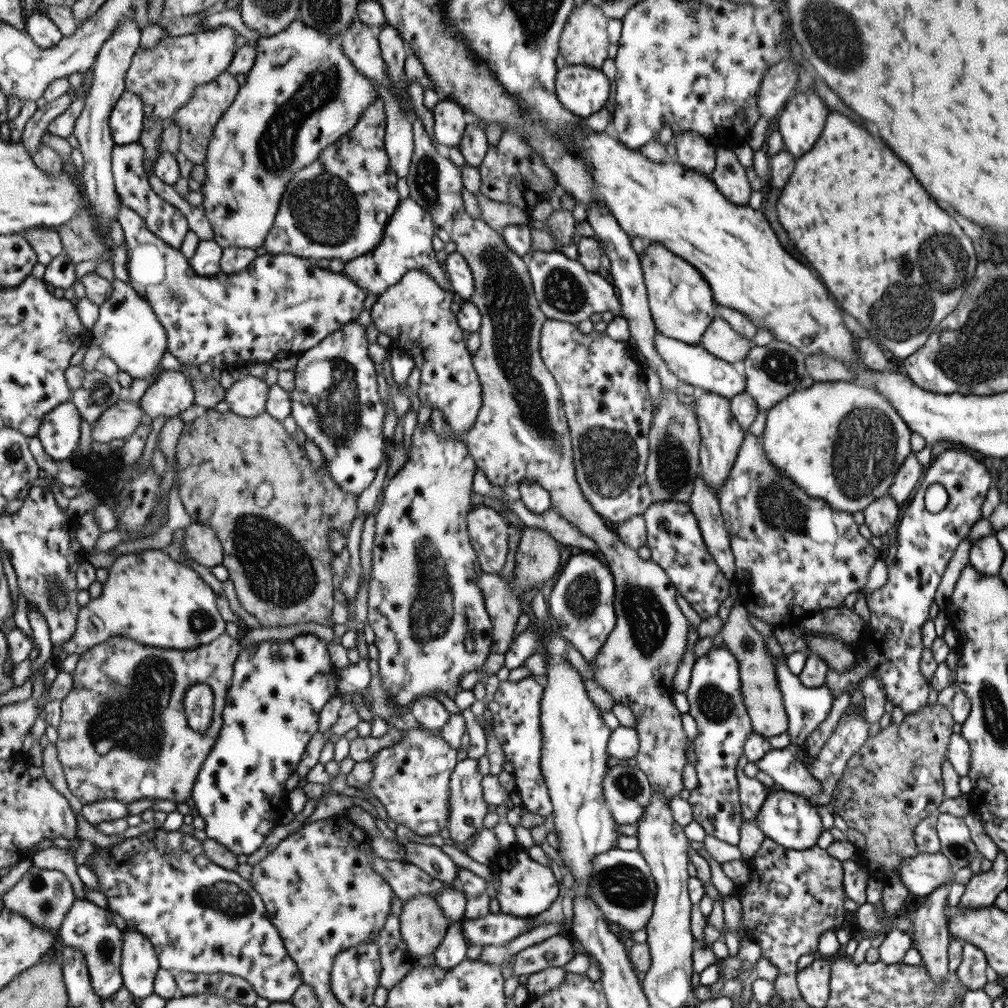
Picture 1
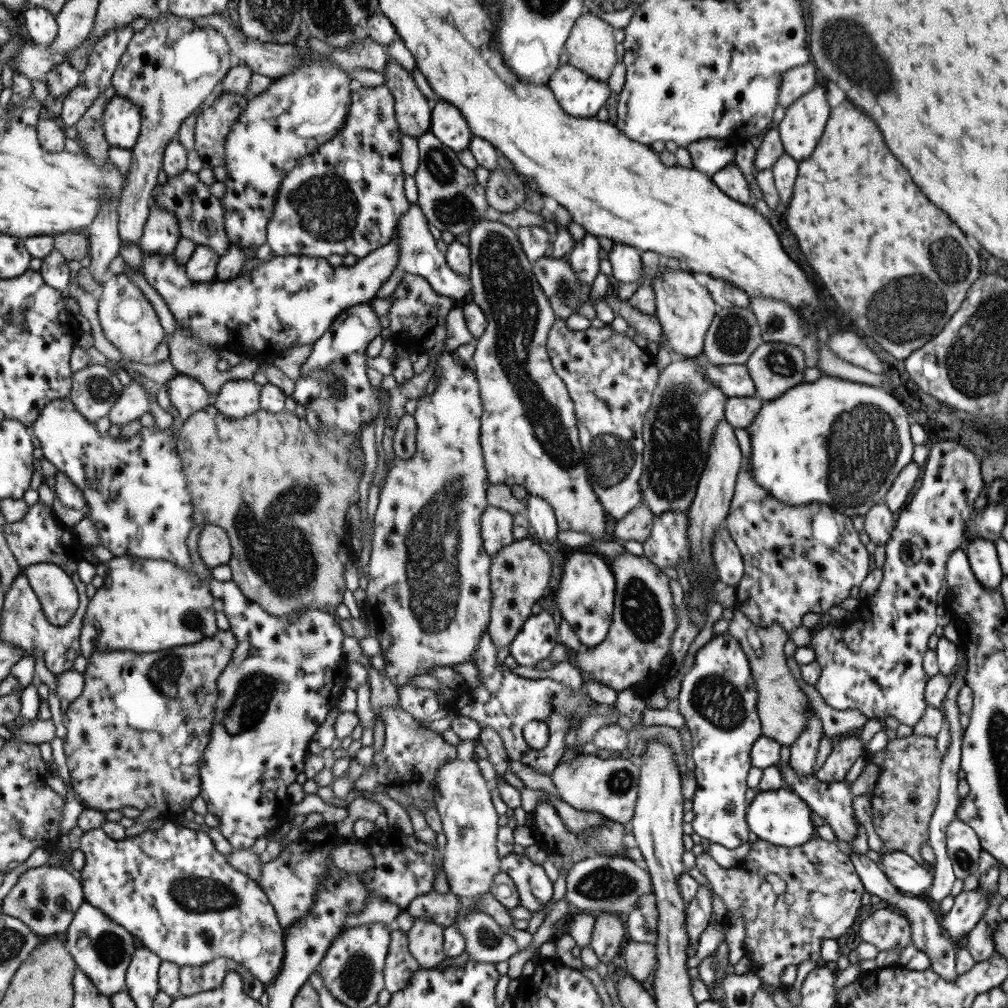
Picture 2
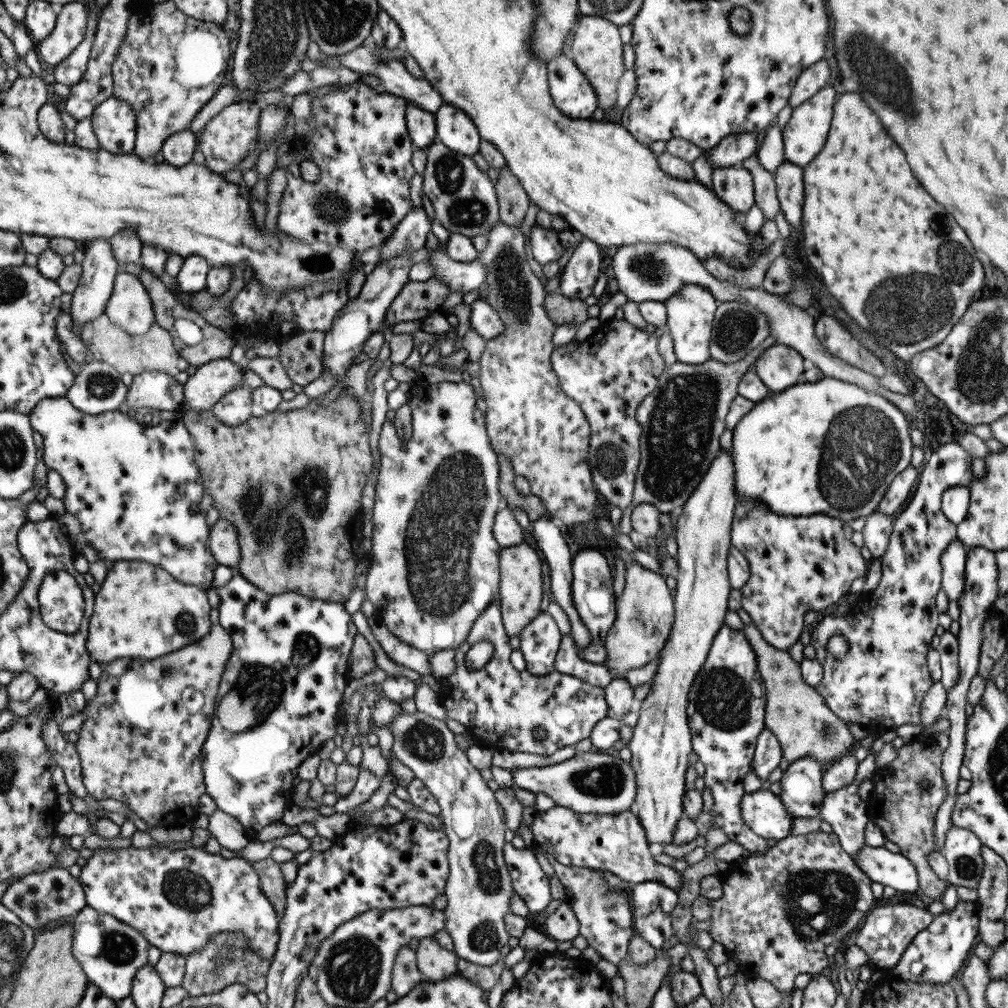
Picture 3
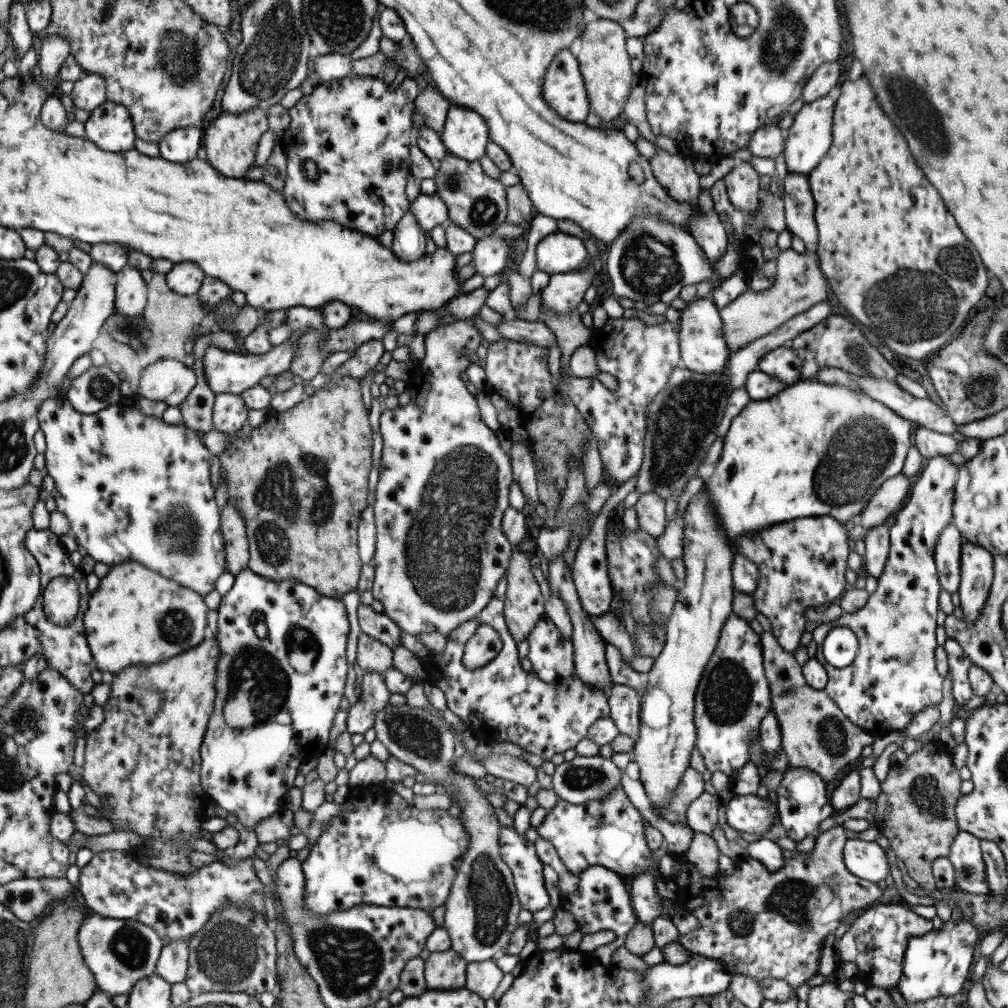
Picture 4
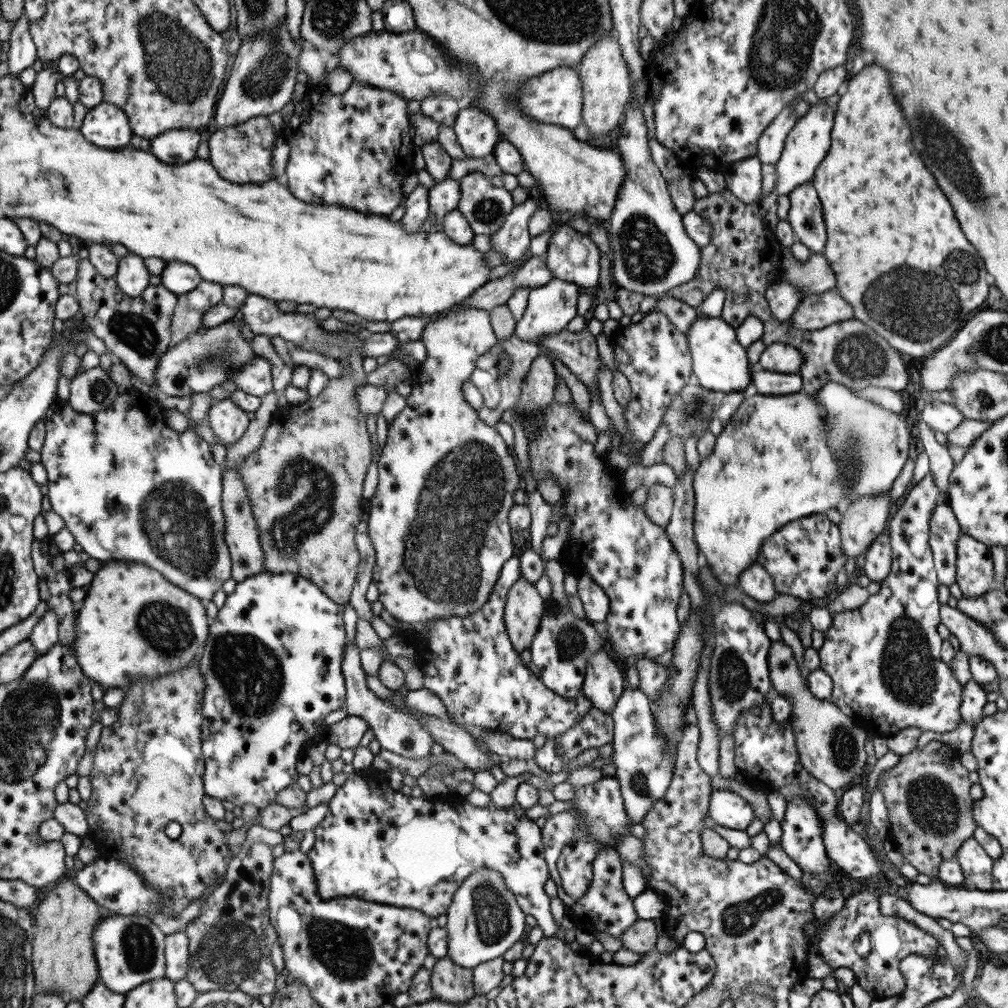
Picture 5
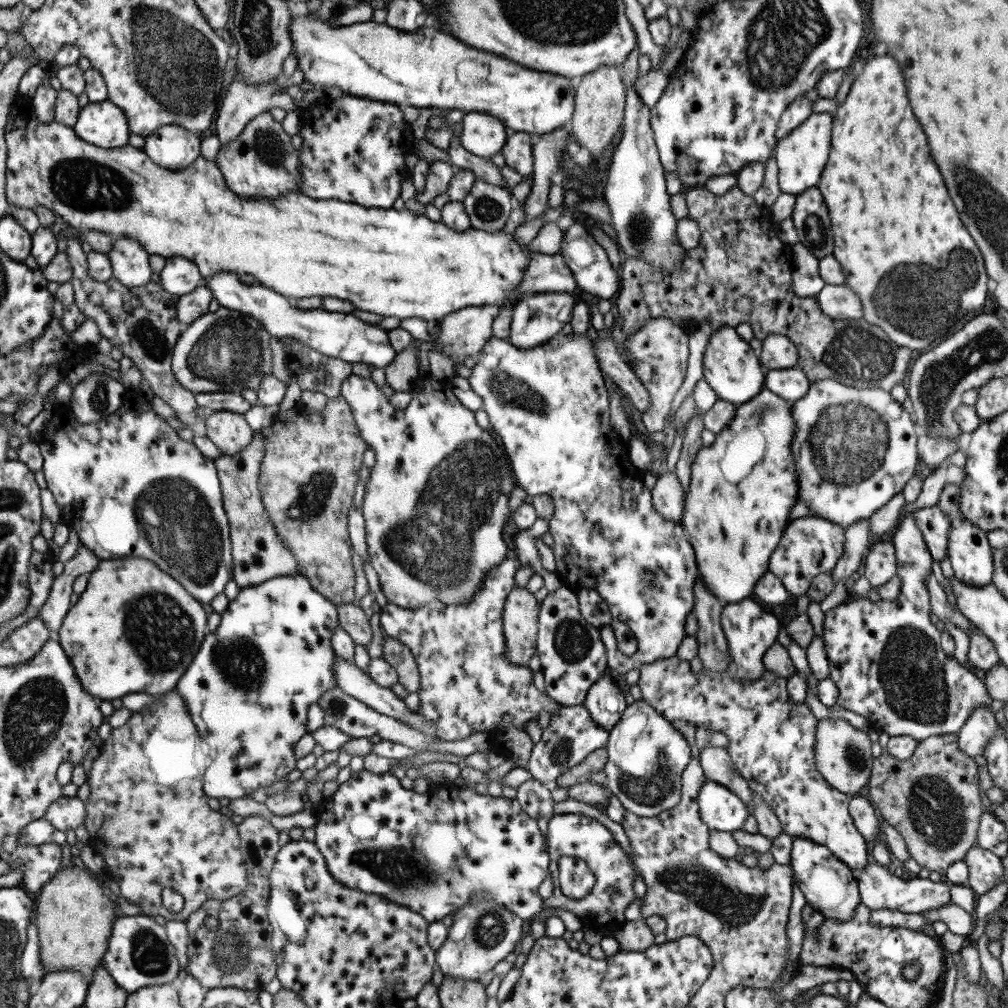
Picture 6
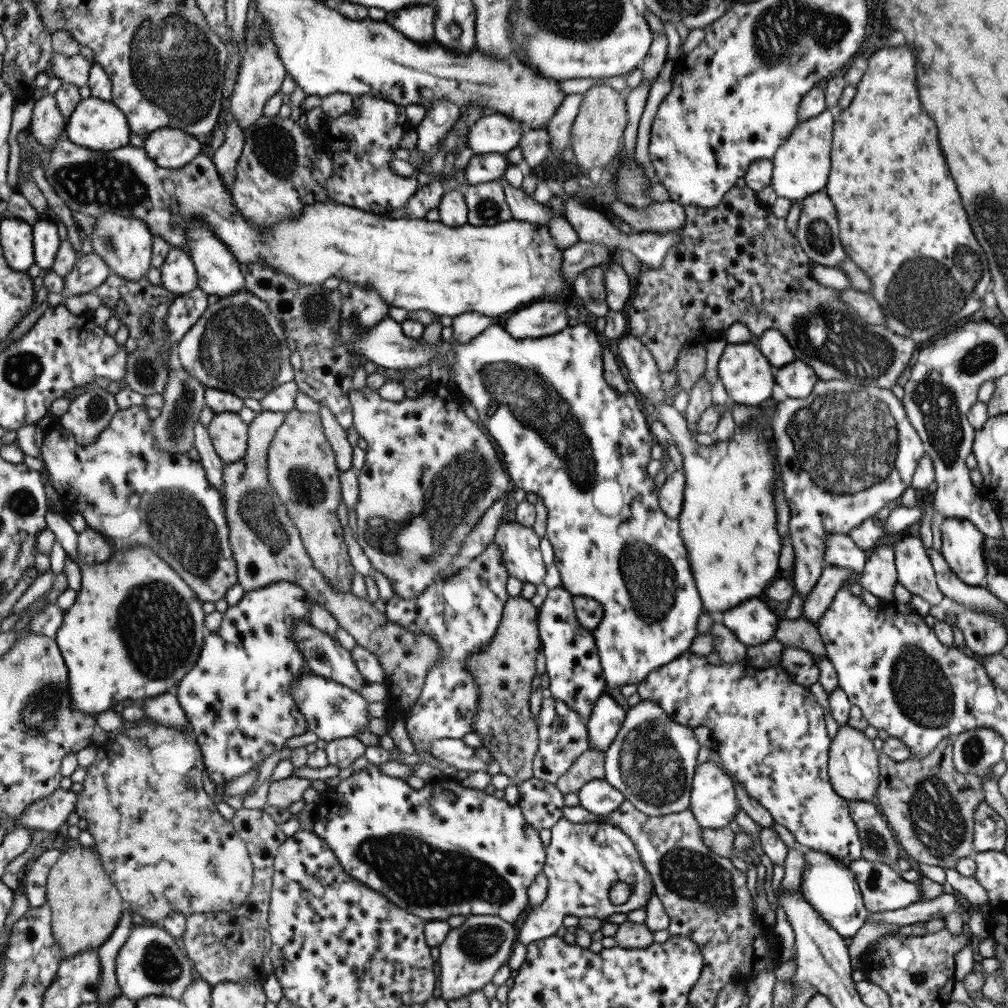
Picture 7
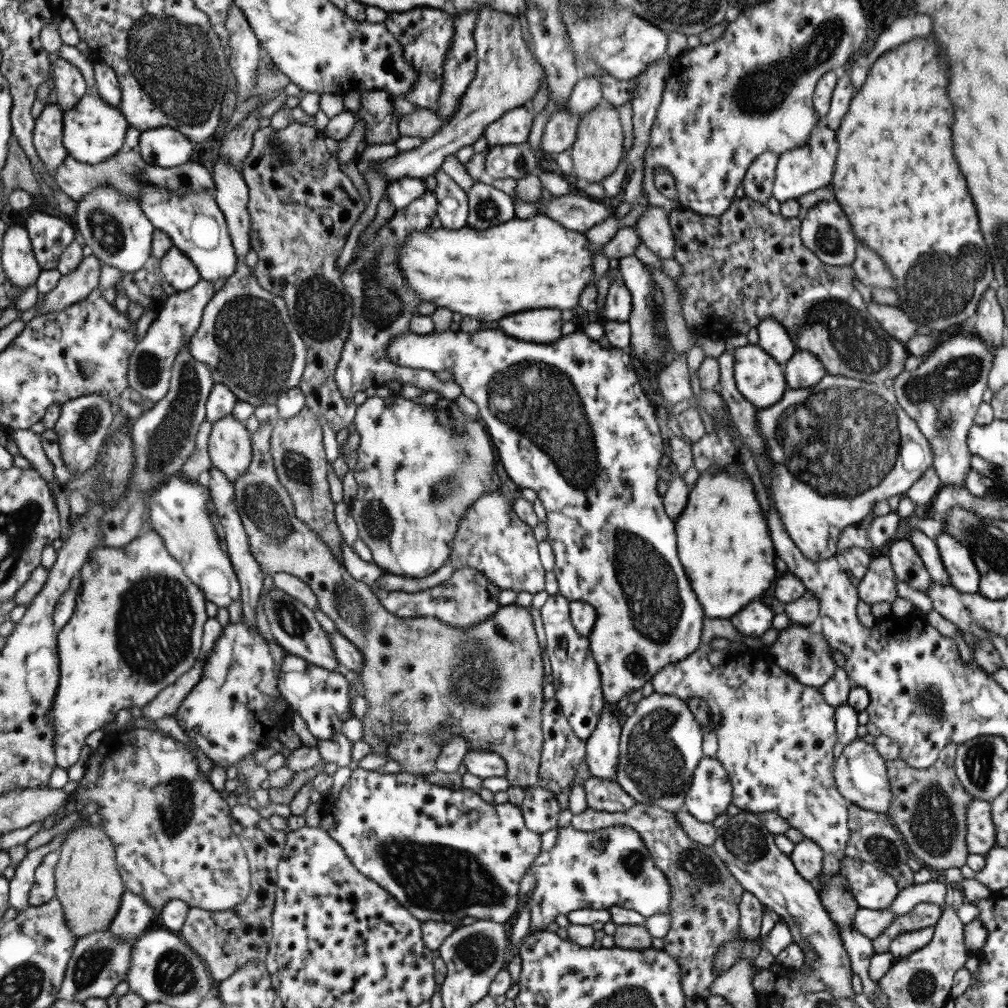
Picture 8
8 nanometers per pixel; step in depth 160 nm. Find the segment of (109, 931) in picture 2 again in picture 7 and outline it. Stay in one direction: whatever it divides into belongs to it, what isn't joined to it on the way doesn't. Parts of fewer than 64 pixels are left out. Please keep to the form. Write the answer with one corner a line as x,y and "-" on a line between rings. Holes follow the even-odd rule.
160,923
156,926
137,925
133,928
133,932
129,935
127,942
119,950
119,956
116,960
116,975
123,995
135,1002
149,996
165,996
183,1001
183,994
189,990
189,986
198,977
194,962
188,957
181,941
169,934

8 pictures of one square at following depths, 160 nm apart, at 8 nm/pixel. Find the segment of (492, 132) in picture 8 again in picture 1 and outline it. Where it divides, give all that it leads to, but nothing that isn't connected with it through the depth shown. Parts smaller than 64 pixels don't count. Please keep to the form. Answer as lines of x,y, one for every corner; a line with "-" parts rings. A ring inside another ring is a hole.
441,99
432,108
433,138
437,144
457,146
466,125
463,121
464,110
451,100

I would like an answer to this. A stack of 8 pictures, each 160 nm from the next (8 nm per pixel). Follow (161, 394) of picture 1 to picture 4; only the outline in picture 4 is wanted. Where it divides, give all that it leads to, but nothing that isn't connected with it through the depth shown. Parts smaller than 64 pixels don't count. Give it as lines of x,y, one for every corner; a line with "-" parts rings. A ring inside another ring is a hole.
296,341
272,346
265,354
234,353
225,351
218,347
208,346
204,350
203,364
205,371
205,381
213,395
228,393
241,395
244,390
253,388
265,376
277,376
277,374
287,371
293,353
296,351

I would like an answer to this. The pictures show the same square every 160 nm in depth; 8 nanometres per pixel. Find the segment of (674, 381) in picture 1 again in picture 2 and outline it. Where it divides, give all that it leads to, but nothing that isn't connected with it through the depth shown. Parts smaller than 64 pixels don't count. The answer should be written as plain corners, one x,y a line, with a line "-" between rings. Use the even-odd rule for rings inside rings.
613,241
608,254
610,274
615,282
638,282
642,276
641,252
632,246

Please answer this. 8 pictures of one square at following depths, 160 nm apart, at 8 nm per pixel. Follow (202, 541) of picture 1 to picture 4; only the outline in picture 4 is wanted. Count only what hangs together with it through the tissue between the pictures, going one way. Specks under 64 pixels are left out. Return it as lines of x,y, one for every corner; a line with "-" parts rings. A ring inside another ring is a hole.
226,502
221,510
220,533
225,534
224,553
229,554
229,572
234,575
246,568
248,546
245,525
237,507

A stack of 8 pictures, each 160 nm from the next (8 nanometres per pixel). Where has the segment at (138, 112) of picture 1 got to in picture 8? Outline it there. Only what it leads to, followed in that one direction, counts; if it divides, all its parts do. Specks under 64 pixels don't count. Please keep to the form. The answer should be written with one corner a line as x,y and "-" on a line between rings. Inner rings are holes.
87,93
71,110
66,111
64,116
64,145
68,154
79,162
101,164
126,148
125,136
127,136
129,126
128,118
122,113
120,107
107,102
99,94

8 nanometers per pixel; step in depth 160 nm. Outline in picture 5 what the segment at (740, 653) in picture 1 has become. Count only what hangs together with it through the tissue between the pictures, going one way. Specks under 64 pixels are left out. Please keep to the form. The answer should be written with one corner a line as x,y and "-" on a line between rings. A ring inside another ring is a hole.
782,640
772,642
767,664
772,691
790,702
791,712
787,719
793,731
797,758
801,766
813,778
838,793
857,783
867,756
863,751
863,744
869,735
867,729
845,716
836,704
828,699
819,700
810,693
799,675
791,648

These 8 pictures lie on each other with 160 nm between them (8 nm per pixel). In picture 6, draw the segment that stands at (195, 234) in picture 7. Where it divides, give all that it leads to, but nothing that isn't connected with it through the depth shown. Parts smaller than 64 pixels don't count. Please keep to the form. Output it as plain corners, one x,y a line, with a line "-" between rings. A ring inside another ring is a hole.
224,270
205,278
203,284
221,307
248,314
259,322
265,332
278,340
298,340
325,356
338,358
346,363
364,362
365,365
376,368
376,375
389,366
390,360
396,355
388,339
388,330
365,323
349,313
330,312
322,308
299,310
290,303
290,299
281,296
281,293
277,294
256,283
245,285
239,282
236,274

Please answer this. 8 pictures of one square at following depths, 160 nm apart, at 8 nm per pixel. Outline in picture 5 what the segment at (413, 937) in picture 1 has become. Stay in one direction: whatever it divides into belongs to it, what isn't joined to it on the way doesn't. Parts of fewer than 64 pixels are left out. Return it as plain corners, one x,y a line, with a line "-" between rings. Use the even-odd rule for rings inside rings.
447,956
436,959
430,977
431,991
438,1000
461,1004
475,996
472,970
453,964

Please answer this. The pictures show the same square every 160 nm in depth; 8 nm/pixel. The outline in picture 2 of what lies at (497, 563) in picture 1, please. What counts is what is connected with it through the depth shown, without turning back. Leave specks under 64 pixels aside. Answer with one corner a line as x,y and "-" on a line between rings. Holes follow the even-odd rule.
487,506
485,512
481,514
479,534
483,550
491,561
504,546
514,541
511,537
511,526
513,526
511,521
512,515
509,512
493,506

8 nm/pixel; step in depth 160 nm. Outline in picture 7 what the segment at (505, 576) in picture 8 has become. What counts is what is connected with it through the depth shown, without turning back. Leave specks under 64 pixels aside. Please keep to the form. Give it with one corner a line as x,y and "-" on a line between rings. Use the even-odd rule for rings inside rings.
499,521
493,542
500,550
500,559
509,577
515,577
523,584
542,583
546,565
541,559
538,539
531,527

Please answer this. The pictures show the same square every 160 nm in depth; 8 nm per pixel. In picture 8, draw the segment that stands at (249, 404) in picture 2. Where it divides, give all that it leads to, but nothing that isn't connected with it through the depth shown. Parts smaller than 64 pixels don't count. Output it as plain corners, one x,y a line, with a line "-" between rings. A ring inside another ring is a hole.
233,416
219,418
211,425
206,446
208,465
215,467
232,482
252,462
249,432

